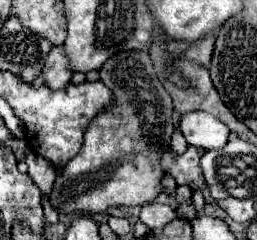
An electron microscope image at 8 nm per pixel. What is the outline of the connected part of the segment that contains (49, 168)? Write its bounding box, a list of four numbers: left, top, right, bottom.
[25,152,55,194]

